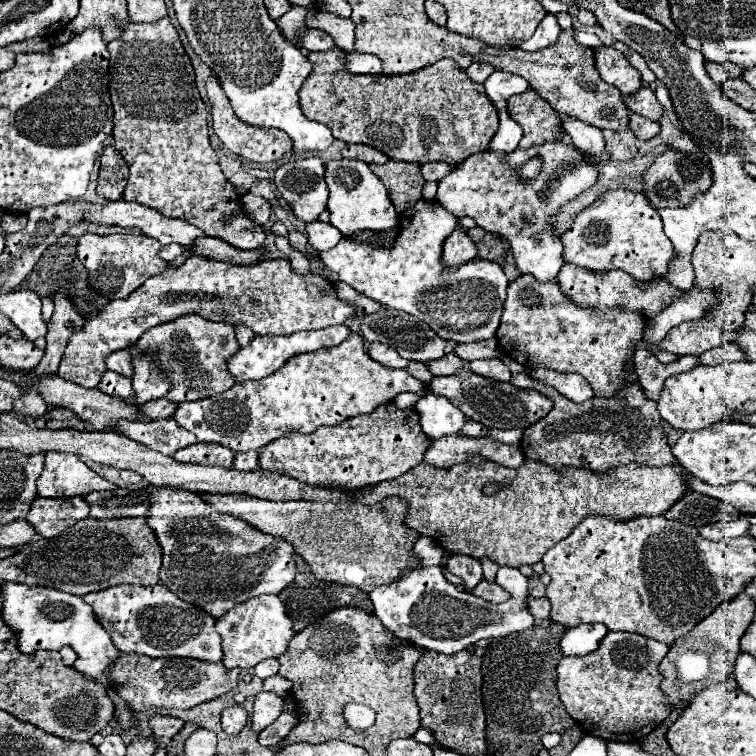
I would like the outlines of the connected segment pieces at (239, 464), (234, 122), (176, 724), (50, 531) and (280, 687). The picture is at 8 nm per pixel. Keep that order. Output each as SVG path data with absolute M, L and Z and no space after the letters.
M244 452L236 454L234 458L234 468L238 470L254 470L258 466L258 452Z
M210 76L208 80L208 98L210 98L210 104L212 104L212 118L214 118L214 132L218 134L218 138L222 140L222 144L232 150L234 154L240 154L242 158L248 158L250 162L263 164L274 161L277 158L281 158L283 154L286 154L290 150L290 144L292 140L282 132L282 130L276 130L276 128L250 128L248 124L242 124L232 108L230 108L230 102L226 100L218 80L214 76Z
M152 714L148 724L150 724L154 736L158 736L158 738L172 738L184 726L184 720L174 718L174 716L164 716L164 714Z
M38 496L30 504L30 512L26 514L26 520L42 538L54 538L62 534L66 528L70 528L70 524L76 524L88 514L90 514L90 506L82 496L72 496L72 498Z
M274 674L274 676L270 676L270 678L264 680L264 690L266 692L274 692L278 696L286 696L290 692L290 688L292 688L290 680L282 678L280 674Z

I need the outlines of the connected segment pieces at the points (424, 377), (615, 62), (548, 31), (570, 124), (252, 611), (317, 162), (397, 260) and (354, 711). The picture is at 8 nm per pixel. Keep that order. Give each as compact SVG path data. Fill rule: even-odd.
M408 362L408 366L406 366L406 370L412 374L412 376L416 376L420 382L428 382L428 378L430 378L430 372L426 372L426 366L422 364L422 362Z
M602 46L594 52L596 68L604 82L614 84L622 94L634 94L640 90L640 72L630 66L630 62L614 48Z
M548 14L540 22L540 26L536 28L536 32L528 40L522 40L516 48L520 48L520 50L538 50L542 46L552 44L558 38L558 34L560 34L560 26L558 26L556 18L552 14Z
M564 116L562 120L562 132L570 136L572 144L582 150L588 156L602 156L604 152L604 138L602 132L590 124L584 124L582 120L576 120L572 116Z
M264 594L234 606L230 612L218 618L216 628L222 636L222 664L226 664L226 668L254 668L266 658L278 658L286 652L288 642L294 636L292 620L288 618L286 608L276 594Z
M314 156L282 164L274 174L274 184L296 218L312 222L326 210L328 188L320 158Z
M420 200L418 204L414 204L414 208L400 214L400 234L394 248L375 248L354 242L350 238L342 238L332 250L322 252L320 258L330 270L338 274L342 282L350 284L360 294L380 302L384 308L396 308L416 316L420 322L428 324L444 340L452 340L452 342L488 340L496 336L496 330L500 326L508 278L504 276L500 264L490 260L478 260L478 270L466 270L468 266L446 268L442 264L442 244L446 236L456 228L456 224L458 224L456 216L446 212L436 200Z
M347 704L343 716L347 724L355 730L365 730L375 723L375 712L364 704Z

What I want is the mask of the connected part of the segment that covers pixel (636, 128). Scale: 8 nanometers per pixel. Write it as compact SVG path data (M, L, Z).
M630 114L630 122L628 122L630 130L636 134L638 140L648 140L648 138L654 138L658 132L660 132L660 124L658 122L652 122L644 116L638 116L638 114Z

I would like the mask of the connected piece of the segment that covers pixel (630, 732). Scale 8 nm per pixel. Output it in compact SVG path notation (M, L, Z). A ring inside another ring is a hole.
M608 632L598 650L586 656L568 656L558 662L558 694L566 712L588 732L602 740L640 742L670 714L666 694L660 690L658 664L668 646L630 632Z

